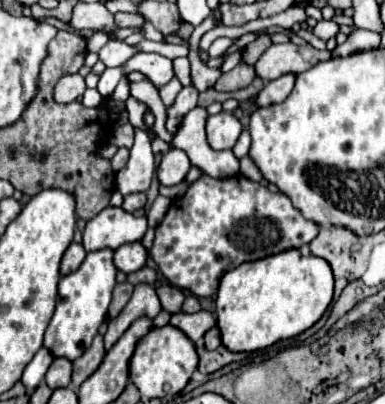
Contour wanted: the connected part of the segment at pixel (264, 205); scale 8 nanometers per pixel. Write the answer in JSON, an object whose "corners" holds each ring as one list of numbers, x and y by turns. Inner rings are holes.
{"corners":[[240,174,226,180,202,176,184,196,172,200,164,220,156,226,150,254,174,286,202,298,214,296,222,276,242,262,302,248,318,236,318,230,320,226,306,220,282,192,270,192,266,186]]}

